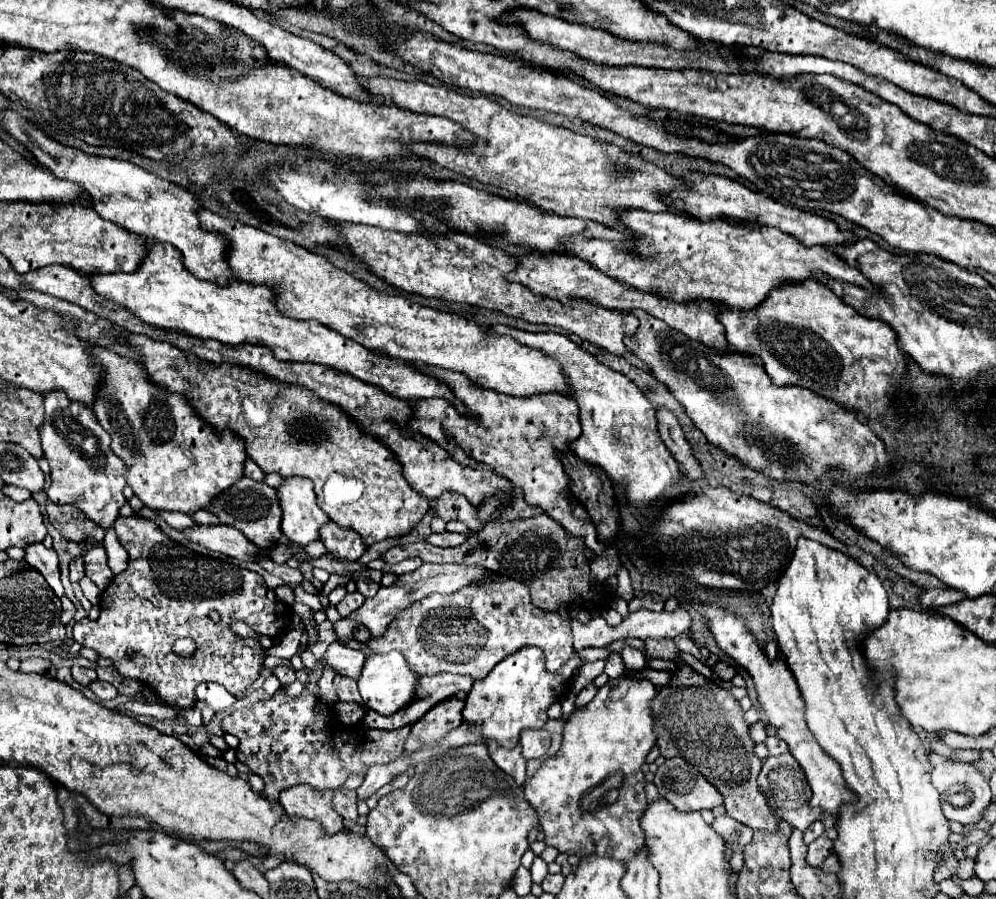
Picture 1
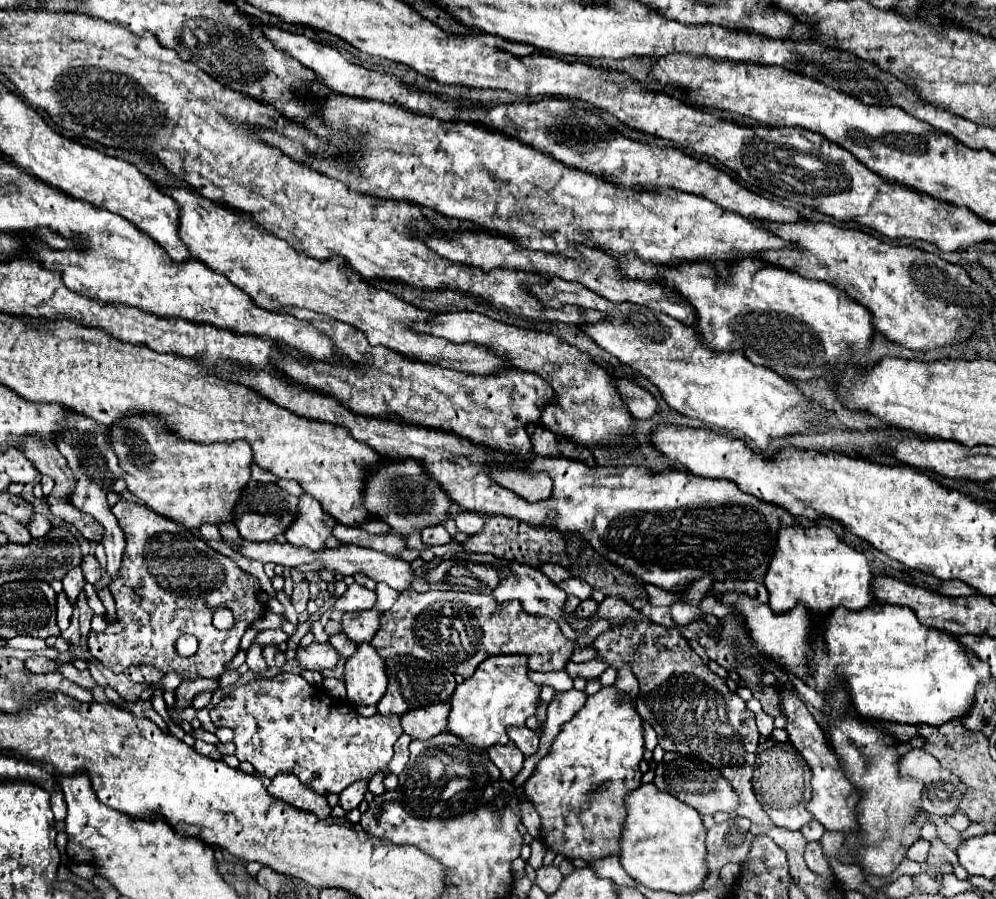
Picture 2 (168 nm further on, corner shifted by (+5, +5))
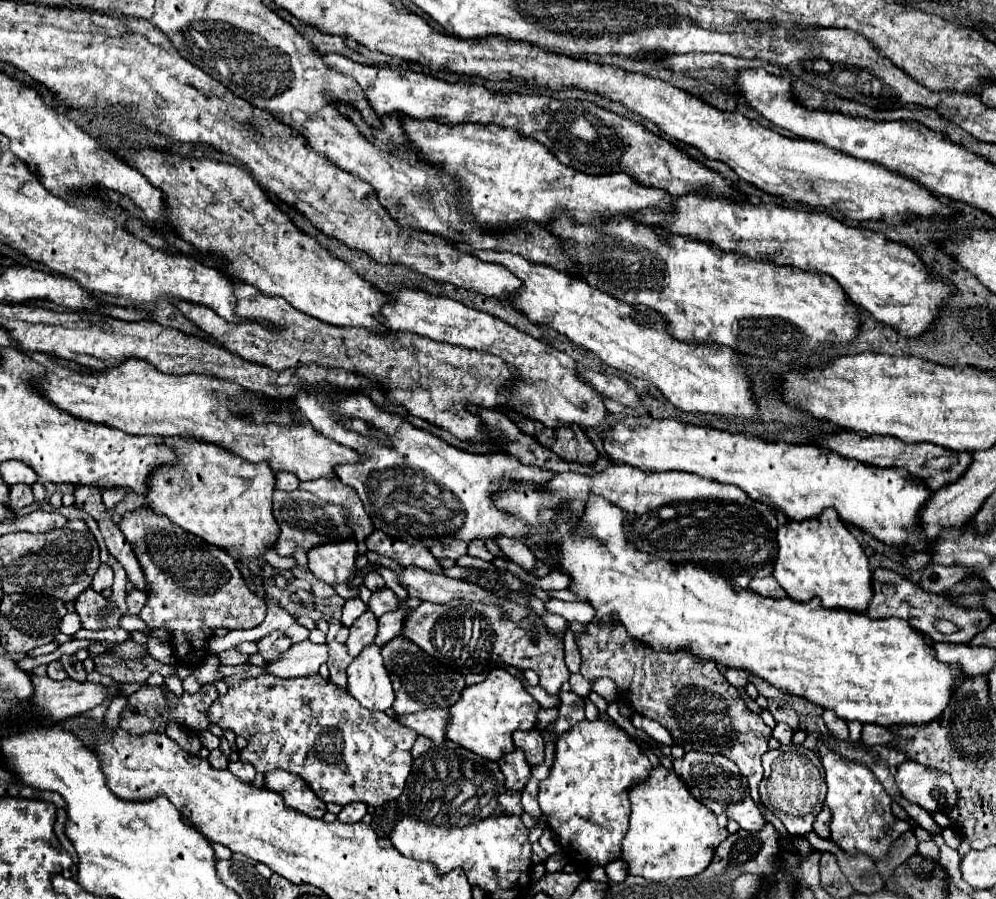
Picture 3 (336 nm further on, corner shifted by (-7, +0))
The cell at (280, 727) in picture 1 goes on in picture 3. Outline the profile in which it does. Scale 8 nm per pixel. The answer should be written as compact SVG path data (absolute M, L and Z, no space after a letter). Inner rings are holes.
M261 674L257 678L243 680L229 688L223 698L217 698L209 706L207 716L211 724L217 724L221 730L233 730L237 736L247 738L247 748L239 752L241 762L253 764L261 774L273 770L297 774L327 804L335 802L345 806L349 802L367 802L369 806L383 806L403 792L405 780L411 772L411 746L417 734L405 728L395 716L365 710L349 692L339 690L319 674L305 678L277 678Z

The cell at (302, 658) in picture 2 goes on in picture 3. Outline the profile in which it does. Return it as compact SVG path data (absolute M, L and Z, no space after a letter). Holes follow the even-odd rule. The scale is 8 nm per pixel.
M309 640L293 644L281 658L273 664L267 664L267 672L281 678L311 676L319 672L319 666L329 660L327 644L311 644Z

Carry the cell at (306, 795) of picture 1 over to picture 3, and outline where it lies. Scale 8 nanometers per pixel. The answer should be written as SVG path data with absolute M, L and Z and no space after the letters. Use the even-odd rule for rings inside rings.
M283 770L269 772L265 774L265 786L273 792L279 792L287 808L293 808L311 818L323 818L327 814L325 802L321 802L297 774L289 774Z

